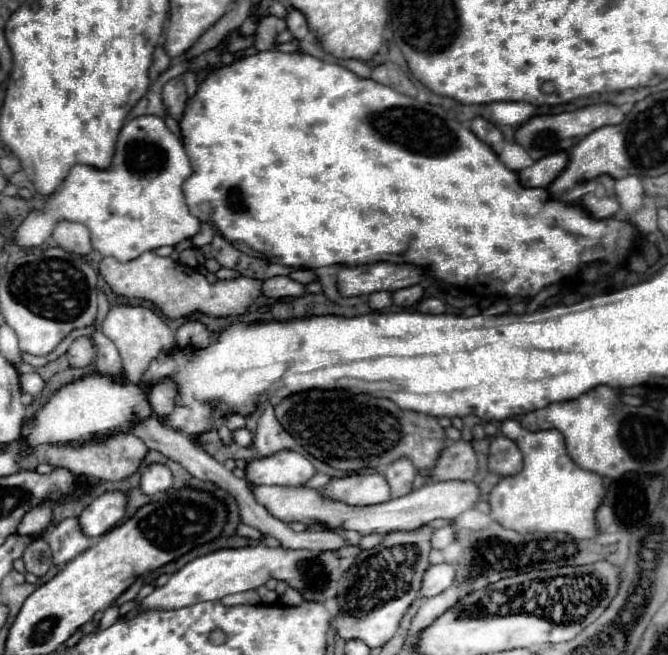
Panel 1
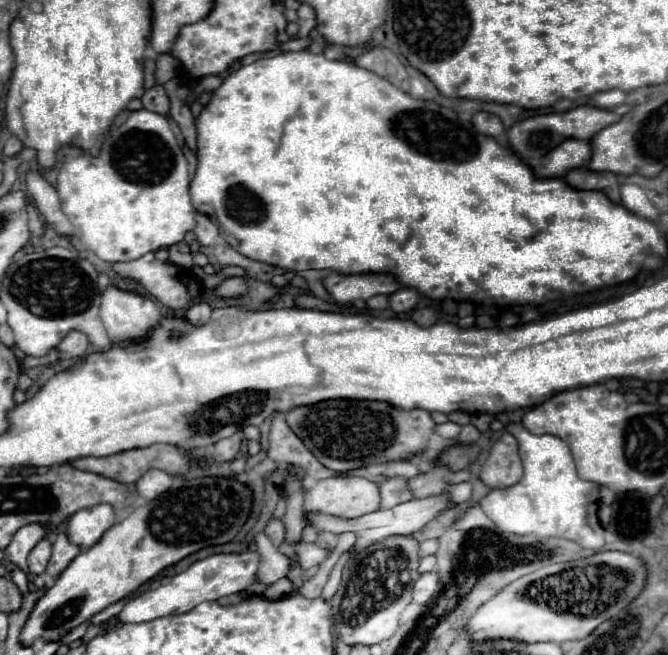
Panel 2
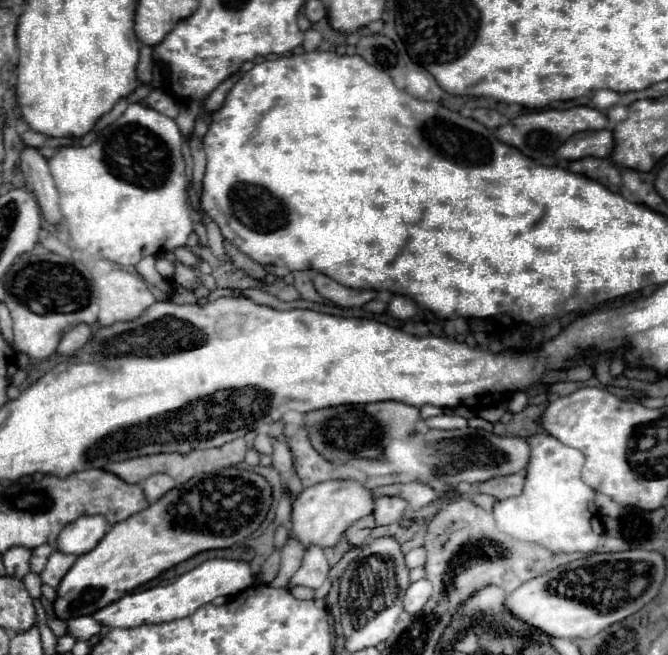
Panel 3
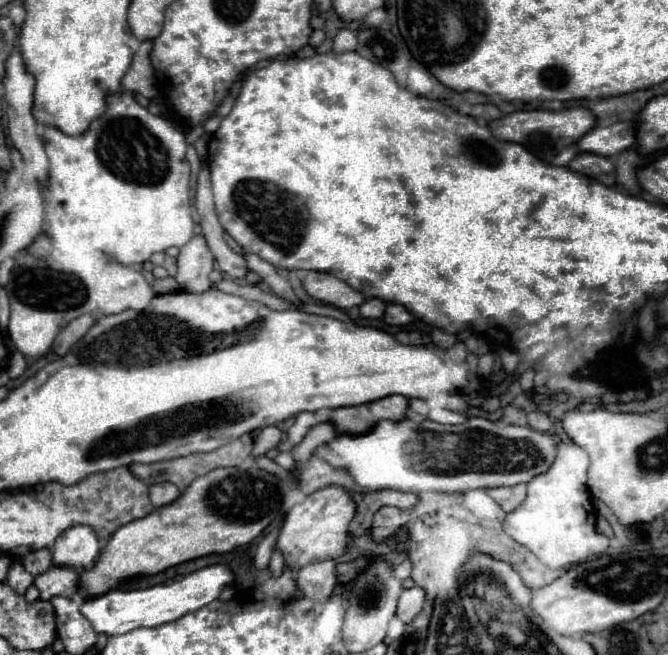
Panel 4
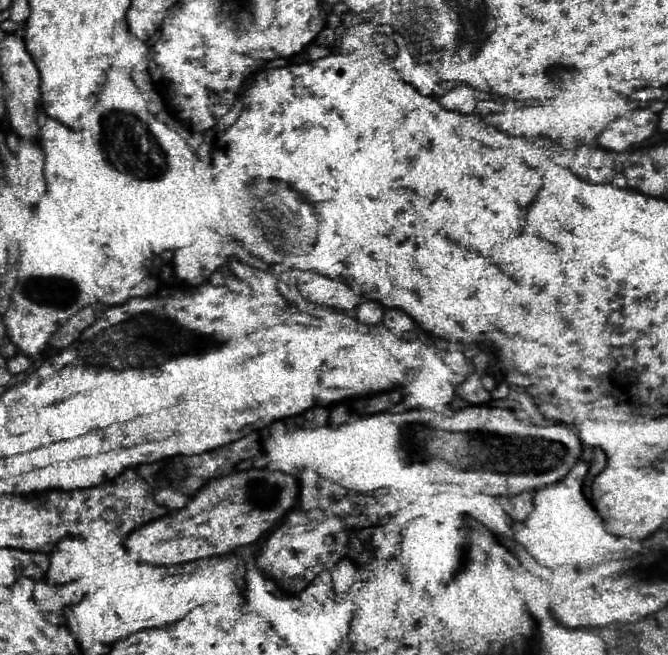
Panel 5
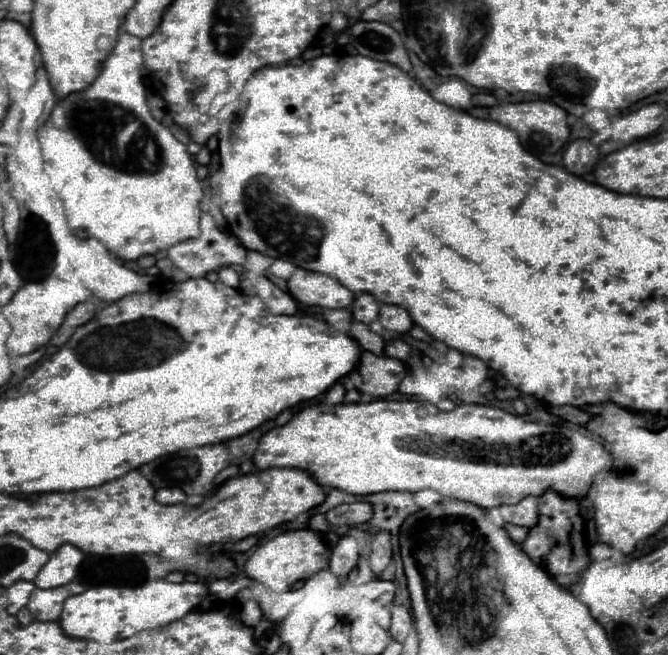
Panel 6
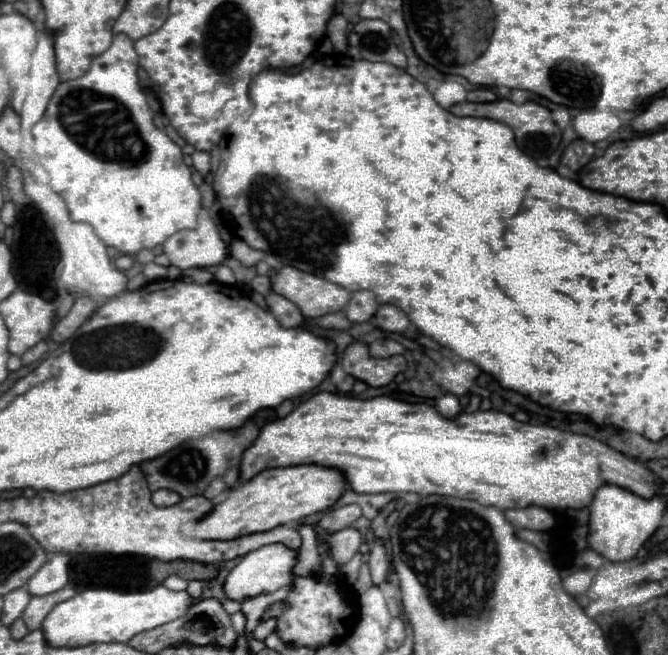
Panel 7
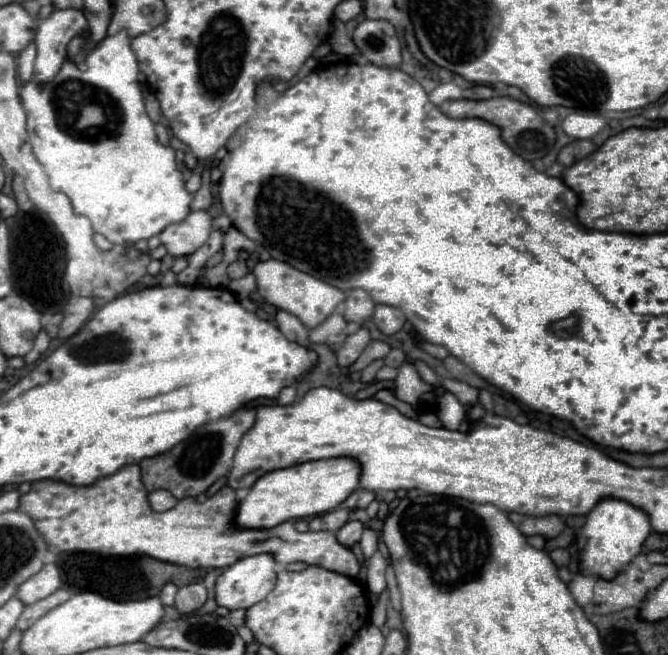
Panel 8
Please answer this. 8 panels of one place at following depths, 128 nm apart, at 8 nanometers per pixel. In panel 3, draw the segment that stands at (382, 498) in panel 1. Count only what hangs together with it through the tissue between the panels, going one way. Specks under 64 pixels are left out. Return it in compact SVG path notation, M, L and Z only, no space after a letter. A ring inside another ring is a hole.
M326 480L314 484L310 488L304 488L292 504L290 538L296 538L304 548L334 546L356 520L360 520L366 514L372 514L372 510L374 500L370 490L356 480Z

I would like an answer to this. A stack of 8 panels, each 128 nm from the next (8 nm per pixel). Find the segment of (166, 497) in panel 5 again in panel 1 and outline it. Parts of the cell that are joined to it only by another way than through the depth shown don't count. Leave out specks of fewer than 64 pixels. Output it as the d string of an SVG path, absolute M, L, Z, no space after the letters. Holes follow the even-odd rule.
M152 464L142 470L140 490L146 496L154 496L154 494L164 492L168 488L172 488L172 474L164 464Z

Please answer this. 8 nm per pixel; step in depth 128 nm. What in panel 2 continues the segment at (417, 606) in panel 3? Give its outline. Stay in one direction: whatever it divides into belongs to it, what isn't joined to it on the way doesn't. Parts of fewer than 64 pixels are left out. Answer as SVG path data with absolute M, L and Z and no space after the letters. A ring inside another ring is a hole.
M428 572L428 574L422 574L416 582L414 582L414 602L418 604L426 604L430 598L434 598L438 592L440 592L440 582L438 582L438 576L434 572Z

